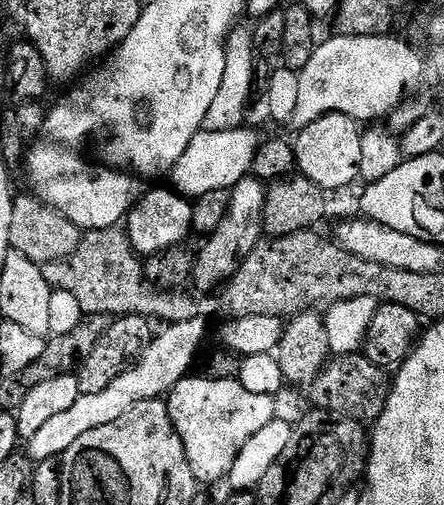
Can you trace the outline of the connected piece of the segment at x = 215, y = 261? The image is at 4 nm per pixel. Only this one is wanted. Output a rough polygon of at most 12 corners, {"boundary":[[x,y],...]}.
{"boundary":[[250,174],[196,253],[192,287],[209,294],[263,239],[266,185]]}

